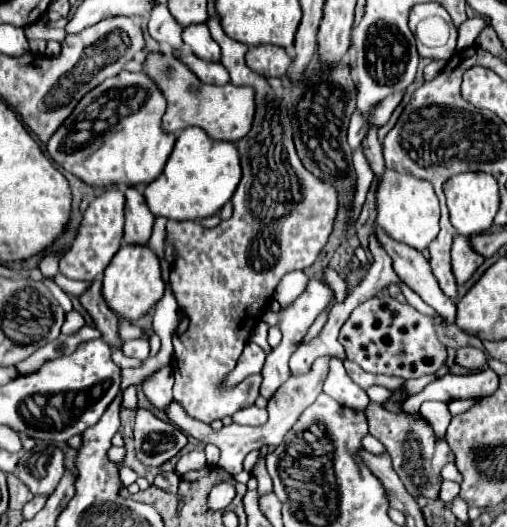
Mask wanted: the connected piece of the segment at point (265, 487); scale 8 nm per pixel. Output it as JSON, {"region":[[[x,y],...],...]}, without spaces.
{"region":[[[259,457],[259,461],[257,461],[253,473],[255,473],[257,481],[259,481],[259,489],[257,489],[257,491],[259,491],[261,495],[271,493],[271,491],[273,491],[273,487],[271,487],[271,477],[269,477],[269,473],[267,473],[267,469],[265,469],[265,461],[263,461],[261,457]]]}

